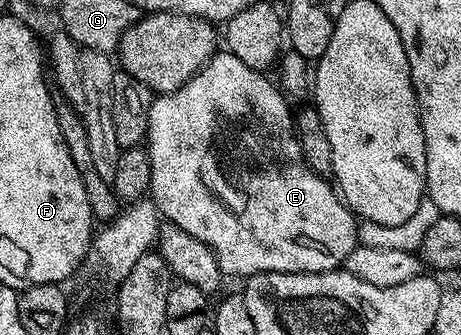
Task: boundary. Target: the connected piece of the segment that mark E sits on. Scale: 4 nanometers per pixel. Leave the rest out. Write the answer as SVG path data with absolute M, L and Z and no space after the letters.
M217 51L185 85L178 87L178 91L159 94L150 107L146 148L150 155L151 200L167 220L182 227L182 231L194 235L194 239L202 239L202 243L214 251L221 274L228 276L229 273L232 277L247 279L253 273L331 273L339 270L350 251L357 247L358 218L344 204L344 198L339 192L304 162L300 139L294 128L294 113L291 108L288 110L288 105L289 98L281 92L273 78L271 81L261 70L246 67L246 63L242 63L242 59L233 53Z

